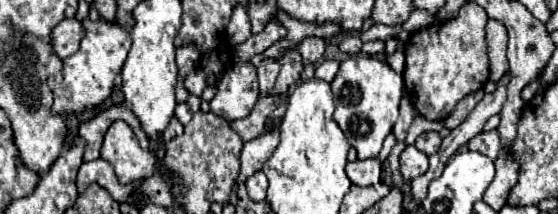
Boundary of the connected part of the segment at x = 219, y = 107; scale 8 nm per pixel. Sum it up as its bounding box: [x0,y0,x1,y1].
[210,64,258,122]

